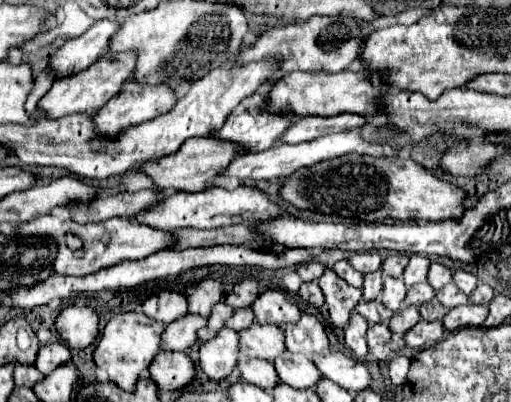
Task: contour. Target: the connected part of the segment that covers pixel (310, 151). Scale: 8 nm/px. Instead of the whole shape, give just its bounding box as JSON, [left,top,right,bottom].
[227,129,385,179]

